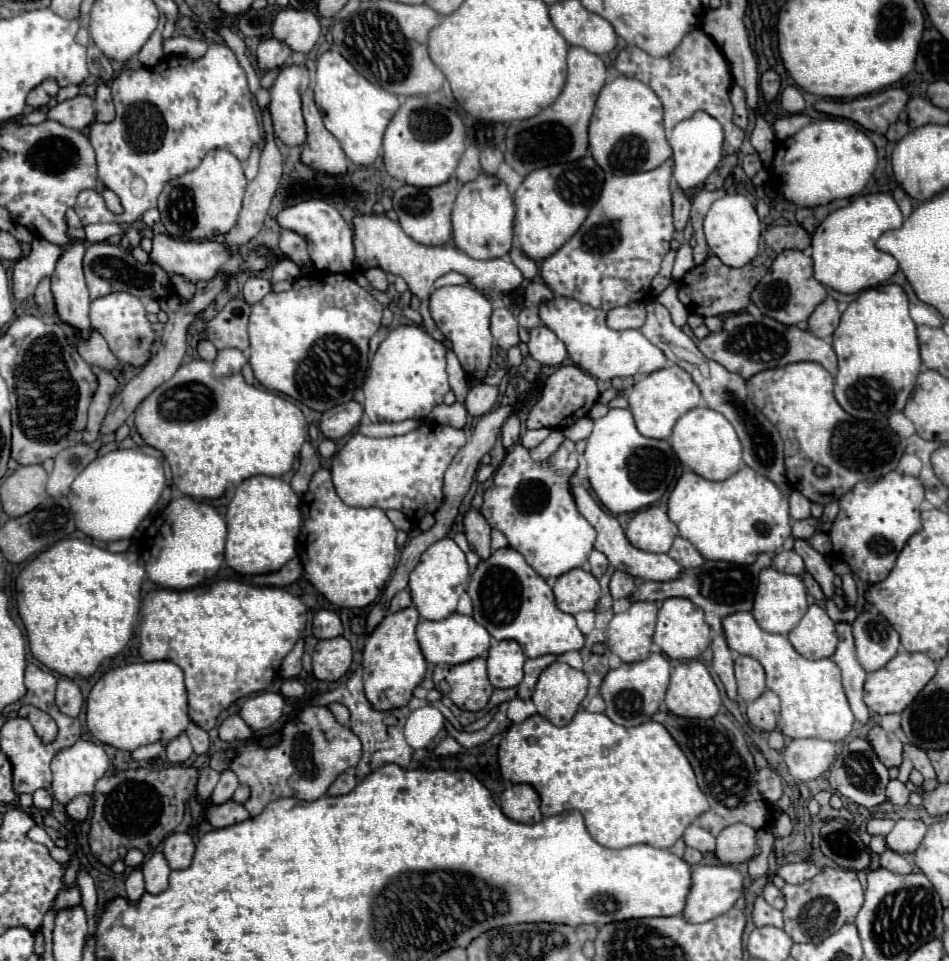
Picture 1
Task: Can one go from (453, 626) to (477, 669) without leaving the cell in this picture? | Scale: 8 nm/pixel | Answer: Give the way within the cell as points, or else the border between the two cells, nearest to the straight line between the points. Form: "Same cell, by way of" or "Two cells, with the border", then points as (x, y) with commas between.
Two cells, with the border (432, 667), (434, 665), (439, 664), (462, 664), (463, 662), (469, 662), (469, 660), (479, 658), (479, 656), (486, 657)

